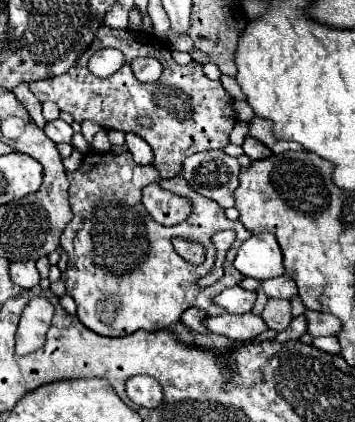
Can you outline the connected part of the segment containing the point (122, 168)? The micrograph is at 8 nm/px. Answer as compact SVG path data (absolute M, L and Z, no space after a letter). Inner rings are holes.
M130 153L86 155L80 169L68 173L68 181L70 209L74 217L60 237L60 245L68 253L68 269L62 273L62 279L68 293L76 301L78 319L90 331L106 337L124 337L138 329L170 329L170 325L178 323L180 315L190 307L210 309L210 315L224 313L224 307L214 303L214 295L224 287L238 285L238 281L244 279L233 262L241 244L252 235L239 220L228 219L216 201L192 191L182 177L160 179L152 165L138 165ZM154 181L160 183L162 189L188 199L194 205L192 215L174 227L156 223L140 201L142 187ZM223 229L232 229L237 235L224 263L226 273L216 285L198 289L194 287L194 281L206 275L216 259L216 249L210 237ZM174 237L202 245L206 249L206 261L202 265L192 265L182 259L172 247ZM112 307L114 311L108 311L108 317L104 319L104 309Z

